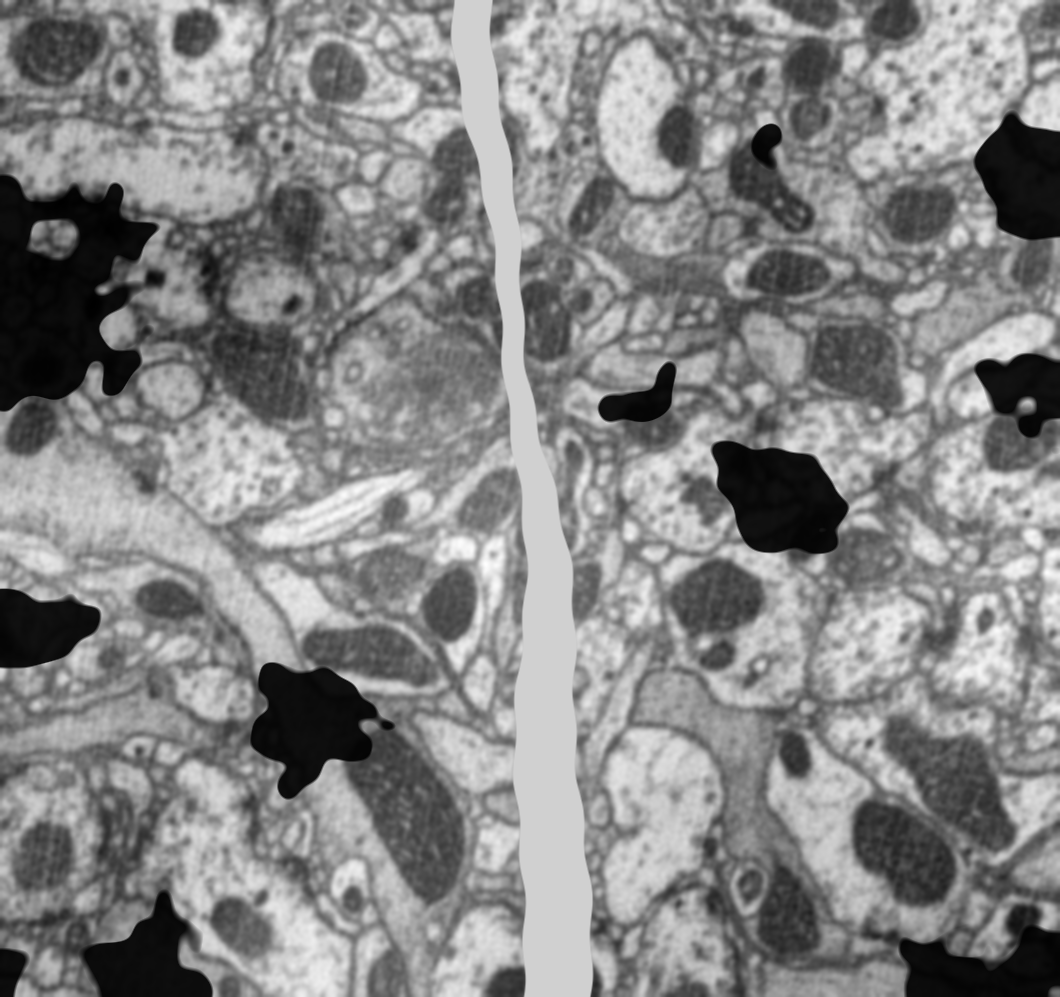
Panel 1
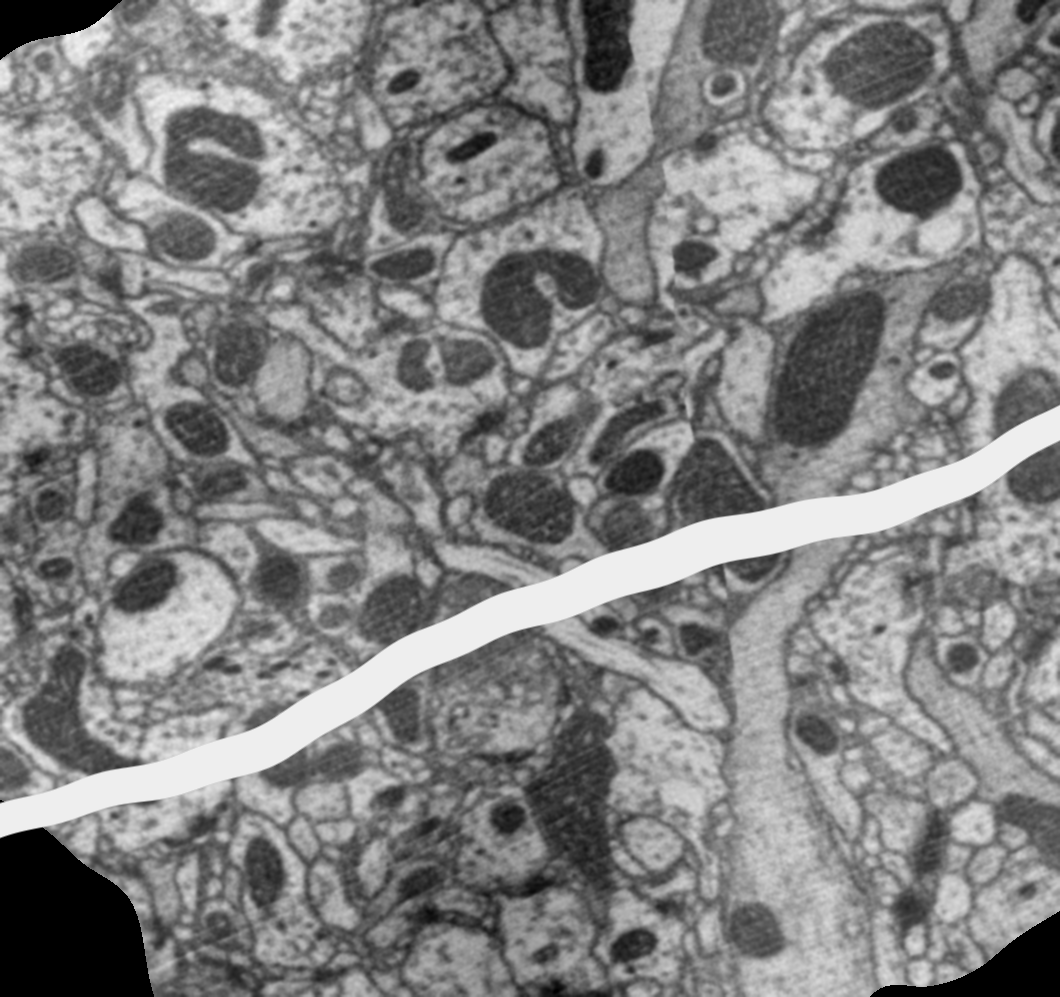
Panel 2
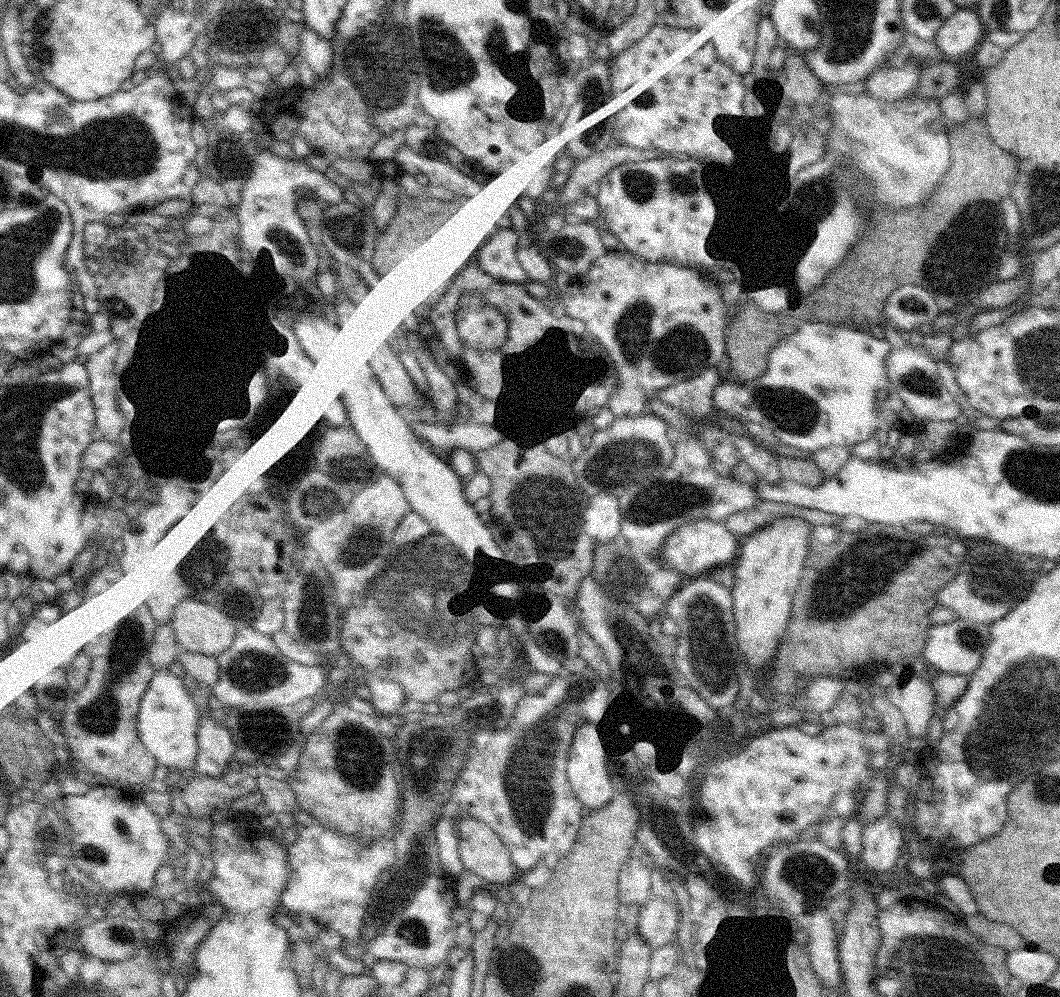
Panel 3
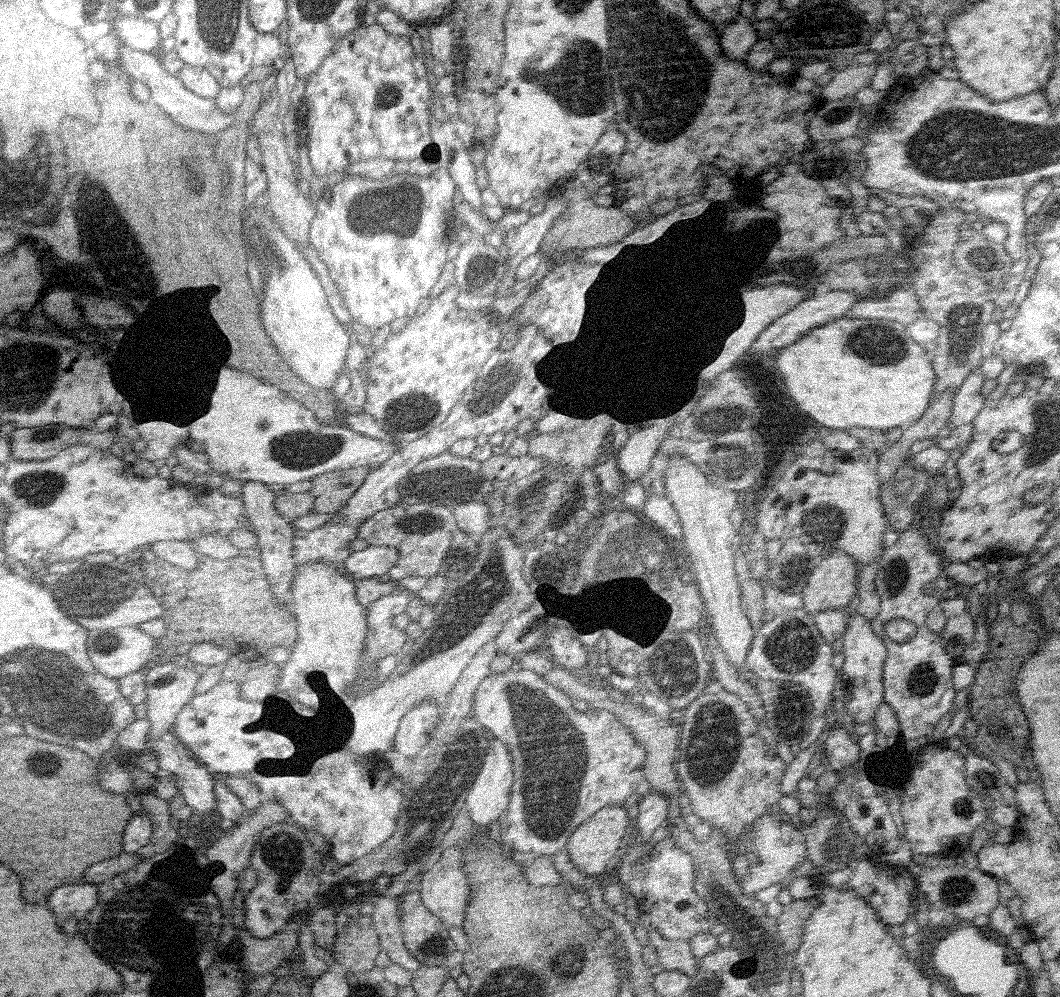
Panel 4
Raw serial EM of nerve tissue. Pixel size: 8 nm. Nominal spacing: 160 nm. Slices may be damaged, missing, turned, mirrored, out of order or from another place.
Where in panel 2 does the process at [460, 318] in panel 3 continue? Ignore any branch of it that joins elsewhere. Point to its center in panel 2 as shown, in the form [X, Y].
[347, 387]

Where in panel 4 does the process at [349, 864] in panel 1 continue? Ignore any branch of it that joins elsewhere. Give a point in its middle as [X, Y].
[118, 651]

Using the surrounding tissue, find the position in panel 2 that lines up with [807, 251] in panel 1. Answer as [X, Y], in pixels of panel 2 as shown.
[177, 431]

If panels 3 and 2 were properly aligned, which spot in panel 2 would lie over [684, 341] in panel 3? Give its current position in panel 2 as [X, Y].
[569, 285]

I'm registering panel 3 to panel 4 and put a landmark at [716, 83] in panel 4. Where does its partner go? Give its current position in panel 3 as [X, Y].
[327, 69]

